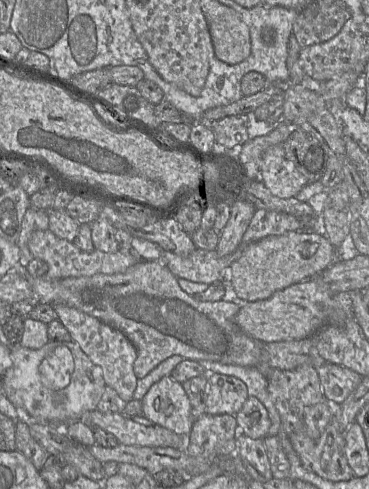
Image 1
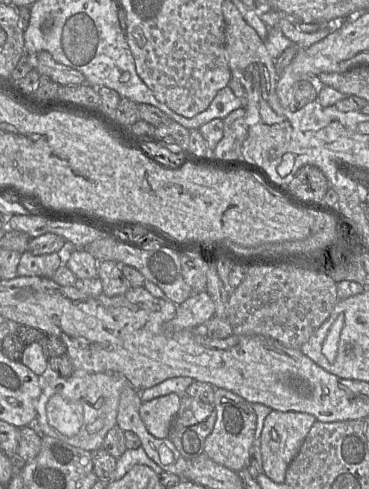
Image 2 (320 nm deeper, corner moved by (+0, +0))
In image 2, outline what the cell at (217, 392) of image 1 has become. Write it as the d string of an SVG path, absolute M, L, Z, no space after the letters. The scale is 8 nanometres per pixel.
M215 388L213 406L216 410L216 421L213 430L205 440L204 453L217 464L238 473L248 468L250 462L250 449L256 429L256 414L251 403L222 388Z

